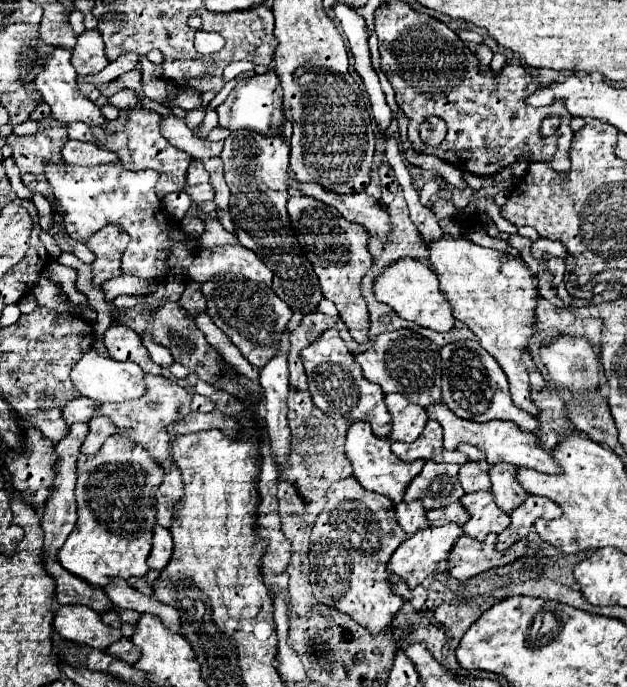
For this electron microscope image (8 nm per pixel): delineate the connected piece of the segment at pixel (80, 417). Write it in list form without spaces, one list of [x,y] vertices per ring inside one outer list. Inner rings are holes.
[[[75,397],[73,401],[69,401],[69,405],[65,405],[63,409],[63,419],[67,421],[67,425],[83,421],[87,423],[95,413],[95,401],[89,397]]]

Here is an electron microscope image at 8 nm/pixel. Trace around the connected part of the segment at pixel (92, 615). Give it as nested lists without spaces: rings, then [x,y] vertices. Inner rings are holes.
[[[61,605],[55,611],[55,631],[73,643],[83,643],[93,649],[105,649],[121,639],[119,629],[111,629],[101,621],[101,615],[85,605]]]

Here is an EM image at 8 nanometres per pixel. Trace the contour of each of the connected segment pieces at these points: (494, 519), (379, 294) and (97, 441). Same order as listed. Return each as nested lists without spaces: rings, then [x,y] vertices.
[[[475,491],[461,497],[461,505],[467,509],[471,519],[463,525],[465,533],[473,539],[483,541],[489,533],[501,533],[509,525],[511,517],[503,513],[489,491]]]
[[[411,257],[393,261],[379,273],[379,277],[375,277],[373,291],[375,291],[377,301],[389,305],[399,317],[413,321],[421,327],[429,327],[435,331],[449,331],[455,325],[451,305],[449,305],[445,293],[441,293],[441,289],[439,289],[437,275],[423,261],[417,261]]]
[[[103,415],[99,417],[93,417],[89,421],[89,435],[85,437],[83,441],[83,447],[81,447],[81,453],[85,455],[91,455],[91,453],[97,453],[99,447],[105,443],[105,439],[109,435],[115,433],[115,425],[111,425],[109,419],[105,419]]]

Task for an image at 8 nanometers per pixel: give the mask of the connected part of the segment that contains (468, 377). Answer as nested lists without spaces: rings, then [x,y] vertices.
[[[475,339],[455,341],[441,347],[441,363],[443,363],[443,403],[459,417],[471,419],[471,421],[489,421],[489,419],[503,419],[517,423],[523,431],[537,431],[537,421],[531,413],[525,413],[523,409],[517,409],[513,405],[513,399],[509,397],[509,387],[505,381],[503,369],[497,365],[497,361],[479,345]]]

